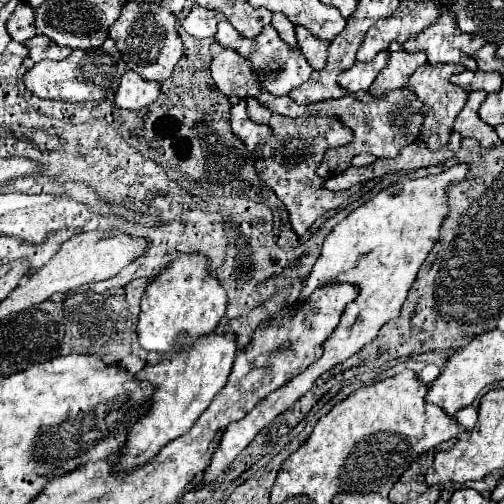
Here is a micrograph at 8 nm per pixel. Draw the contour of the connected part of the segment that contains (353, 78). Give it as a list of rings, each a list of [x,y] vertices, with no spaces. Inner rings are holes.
[[[356,61],[348,71],[342,71],[338,75],[338,83],[350,93],[354,93],[354,91],[368,91],[378,73],[380,73],[380,69],[376,67],[374,61],[370,61],[370,63]]]

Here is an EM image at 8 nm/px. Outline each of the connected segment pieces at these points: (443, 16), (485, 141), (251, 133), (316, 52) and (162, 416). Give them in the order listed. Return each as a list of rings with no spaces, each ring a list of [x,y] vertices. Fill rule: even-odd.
[[[440,7],[438,19],[420,31],[416,37],[404,41],[408,51],[424,49],[428,55],[428,63],[462,63],[466,69],[476,71],[474,53],[482,47],[484,37],[470,35],[458,29],[456,19],[450,13],[450,7]]]
[[[484,91],[468,93],[464,111],[460,111],[460,115],[454,121],[454,131],[458,131],[462,137],[472,137],[472,139],[480,141],[482,147],[496,147],[500,143],[500,139],[498,139],[494,127],[490,127],[488,123],[484,123],[478,117],[478,109],[480,109],[480,103],[484,101],[484,97],[486,97]]]
[[[240,99],[238,105],[232,107],[232,131],[236,131],[236,135],[240,135],[240,139],[244,139],[244,143],[248,145],[248,149],[256,149],[256,145],[262,141],[262,137],[272,137],[272,129],[268,125],[260,125],[254,123],[252,119],[248,119],[246,113],[246,99]]]
[[[296,27],[296,37],[300,43],[300,49],[304,53],[304,57],[308,59],[308,63],[312,65],[312,69],[320,69],[324,67],[326,59],[328,59],[328,41],[314,37],[306,27]]]
[[[210,333],[200,337],[192,347],[184,351],[168,351],[156,363],[146,363],[136,379],[146,379],[156,385],[154,403],[148,415],[144,415],[132,429],[122,447],[122,457],[116,469],[132,469],[148,463],[154,455],[172,439],[188,433],[188,429],[198,421],[198,417],[208,409],[216,393],[228,381],[232,363],[236,355],[236,335],[234,333]]]

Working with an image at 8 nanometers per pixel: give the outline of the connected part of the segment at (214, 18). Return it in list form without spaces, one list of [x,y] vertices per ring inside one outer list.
[[[194,5],[190,15],[182,21],[182,27],[188,35],[198,37],[198,39],[212,39],[216,33],[216,25],[224,21],[226,17],[220,11],[214,9],[204,9],[200,5]]]

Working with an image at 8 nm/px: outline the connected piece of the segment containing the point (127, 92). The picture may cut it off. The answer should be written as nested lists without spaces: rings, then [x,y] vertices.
[[[126,71],[126,73],[122,75],[120,89],[118,89],[114,101],[116,101],[116,105],[122,107],[122,109],[138,111],[138,109],[150,105],[152,101],[156,101],[158,95],[160,95],[160,83],[140,79],[138,73]]]

